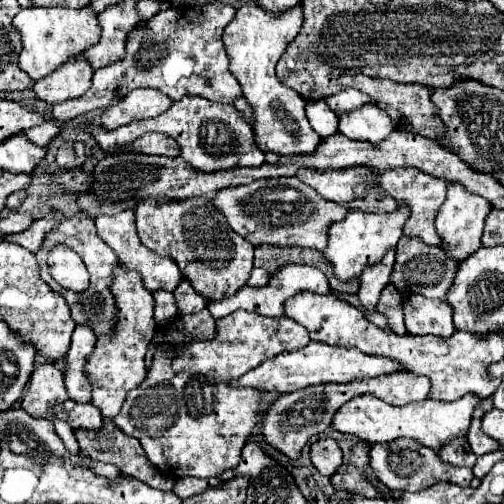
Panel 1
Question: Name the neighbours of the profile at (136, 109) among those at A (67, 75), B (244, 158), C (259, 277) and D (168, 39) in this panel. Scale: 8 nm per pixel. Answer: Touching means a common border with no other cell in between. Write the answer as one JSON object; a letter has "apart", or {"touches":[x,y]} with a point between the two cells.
{"A":"apart","B":{"touches":[134,120]},"C":"apart","D":{"touches":[139,88]}}

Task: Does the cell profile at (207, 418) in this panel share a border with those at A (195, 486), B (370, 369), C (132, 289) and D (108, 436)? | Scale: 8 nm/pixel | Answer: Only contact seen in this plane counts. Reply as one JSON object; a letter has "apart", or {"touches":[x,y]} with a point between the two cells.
{"A":{"touches":[197,477]},"B":{"touches":[259,365]},"C":{"touches":[128,393]},"D":{"touches":[143,450]}}

